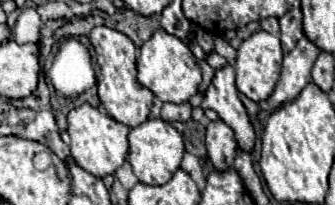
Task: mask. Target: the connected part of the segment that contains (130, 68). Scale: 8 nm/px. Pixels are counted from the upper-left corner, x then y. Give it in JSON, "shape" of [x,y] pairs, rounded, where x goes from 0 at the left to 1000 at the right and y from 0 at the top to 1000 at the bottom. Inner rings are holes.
{"shape":[[[316,127],[281,137],[281,156],[269,156],[263,185],[269,185],[281,244],[293,254],[293,312],[299,312],[293,468],[299,468],[304,517],[340,585],[352,585],[388,624],[418,615],[448,566],[448,527],[460,507],[460,459],[406,390],[406,224],[400,224],[400,205],[382,176],[364,176],[364,156],[316,137]]]}

